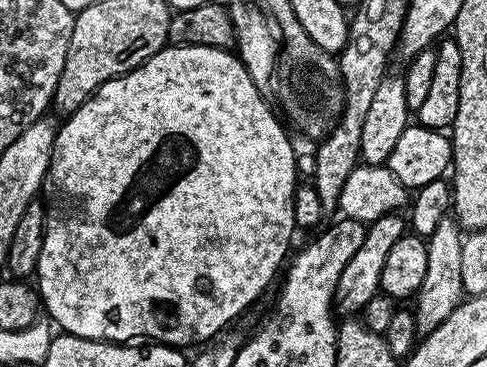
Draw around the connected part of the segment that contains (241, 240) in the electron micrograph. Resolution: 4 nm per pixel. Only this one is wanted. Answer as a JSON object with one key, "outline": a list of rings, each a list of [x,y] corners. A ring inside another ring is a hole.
{"outline":[[[165,45],[141,67],[106,81],[106,85],[98,88],[73,115],[63,120],[64,124],[59,124],[56,139],[52,143],[50,169],[42,188],[46,200],[46,218],[42,257],[38,257],[34,279],[46,315],[48,311],[47,318],[53,324],[56,322],[61,332],[106,343],[155,341],[160,345],[204,345],[219,336],[223,332],[220,330],[231,319],[238,318],[271,285],[276,270],[278,275],[289,258],[288,246],[292,243],[292,231],[297,230],[292,198],[298,186],[298,151],[292,148],[284,132],[285,124],[278,118],[277,112],[272,112],[267,101],[260,95],[263,95],[261,88],[254,85],[250,73],[232,51],[213,47]]]}

